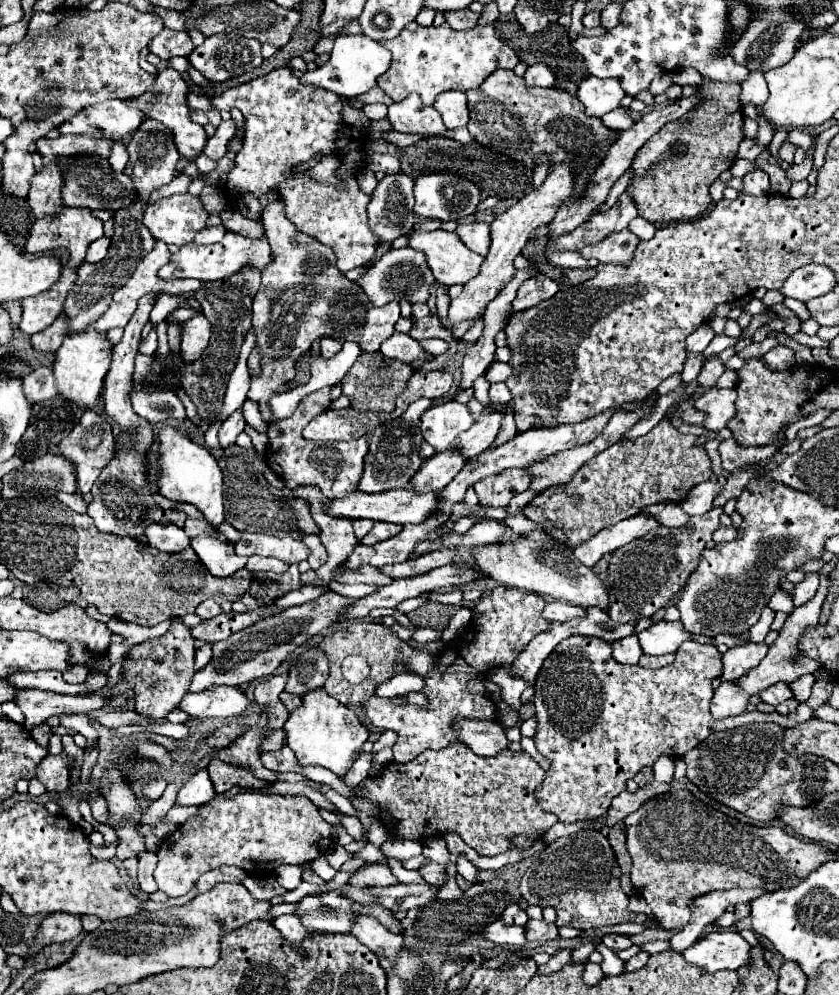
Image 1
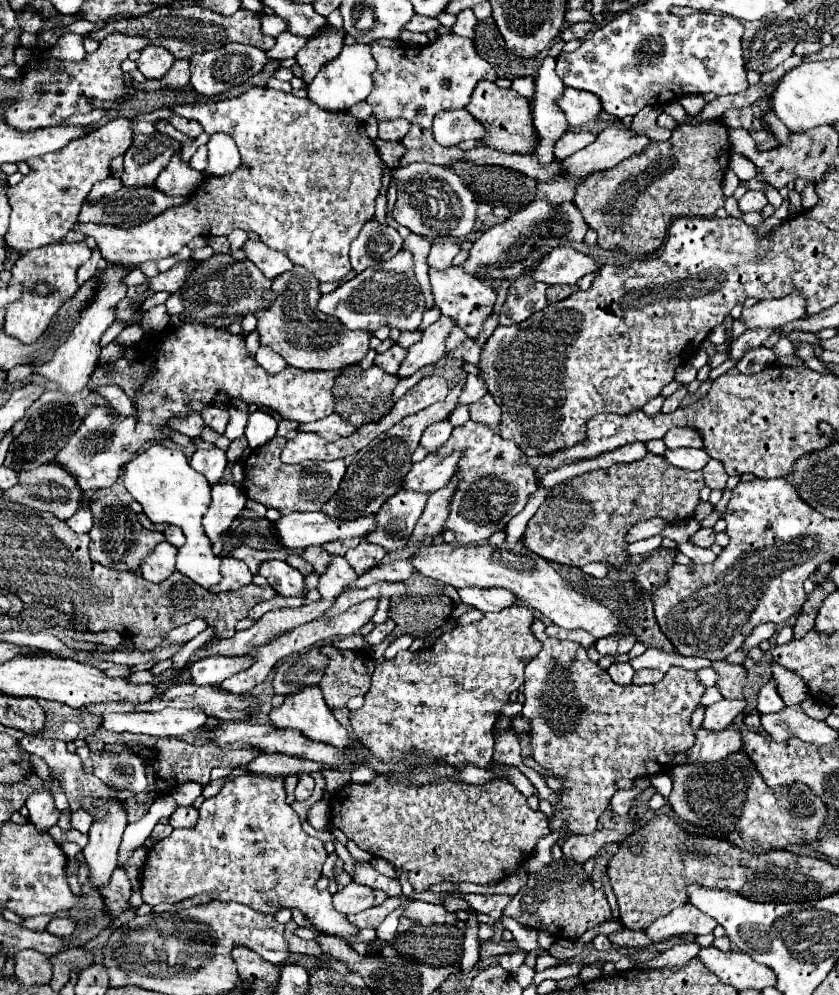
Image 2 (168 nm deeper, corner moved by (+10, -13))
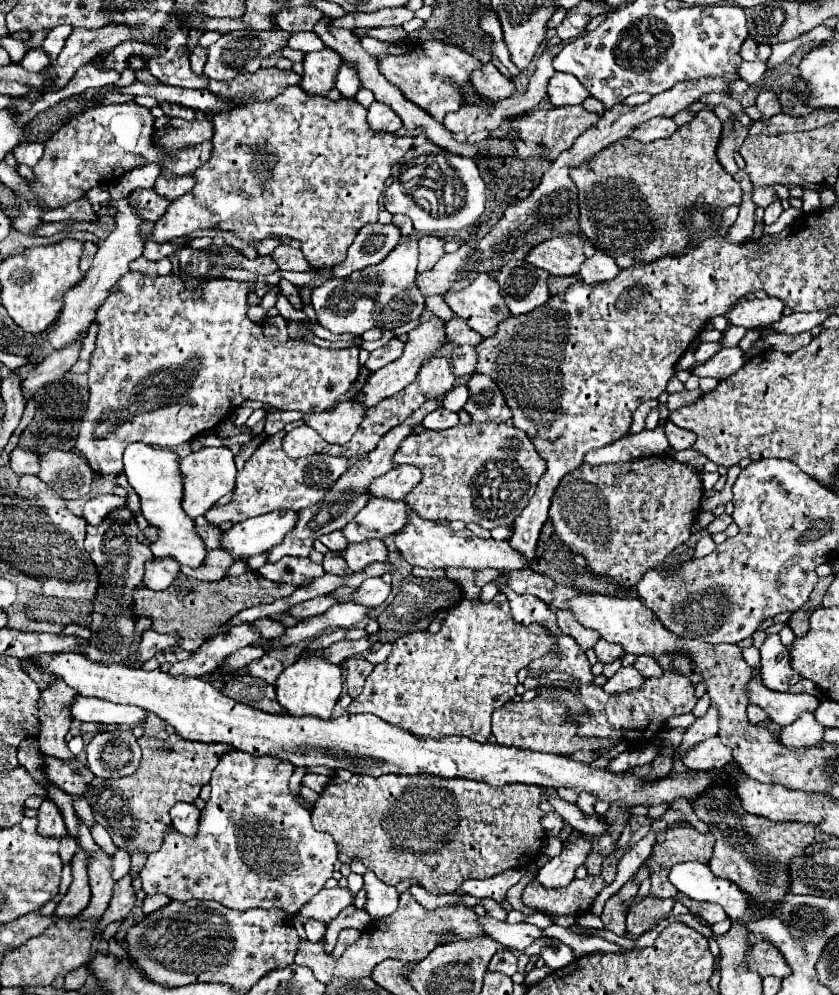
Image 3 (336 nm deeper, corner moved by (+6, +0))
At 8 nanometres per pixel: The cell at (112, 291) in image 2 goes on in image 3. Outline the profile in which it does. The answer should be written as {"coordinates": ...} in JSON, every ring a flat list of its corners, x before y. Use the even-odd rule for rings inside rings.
{"coordinates":[[128,199,114,201,114,207,118,209,118,213,116,213,116,229,100,243,98,253,96,253,96,257,92,261,92,267,88,269,84,279,76,287,66,291,66,295,64,295,64,305,62,305,62,311,60,311,60,317,58,317,58,327,48,337,48,341,50,341,50,345,54,349,62,349,66,345,72,345,90,327,90,323,94,323,96,311,100,309,100,305,108,297,108,291,112,287,116,287,116,283,126,273,130,273,130,263,142,255,144,239,138,235,138,225,142,223,142,219,128,205]]}

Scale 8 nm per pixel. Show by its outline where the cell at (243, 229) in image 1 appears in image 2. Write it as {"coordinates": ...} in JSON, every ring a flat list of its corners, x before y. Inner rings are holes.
{"coordinates":[[248,240,242,250,246,252,248,260,252,260,262,272,266,278,274,280,278,278,280,274,284,272,290,272,294,268,294,264,290,262,290,258,284,254,284,252,278,252,278,250,272,250,268,248,264,242,260,240]]}

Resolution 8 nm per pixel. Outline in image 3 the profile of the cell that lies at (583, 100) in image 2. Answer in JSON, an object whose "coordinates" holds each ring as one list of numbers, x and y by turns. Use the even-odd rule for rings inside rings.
{"coordinates":[[556,73,550,83,548,83,548,95,550,101,556,107,564,107,564,105,580,105,588,95,588,89,572,75,568,73]]}

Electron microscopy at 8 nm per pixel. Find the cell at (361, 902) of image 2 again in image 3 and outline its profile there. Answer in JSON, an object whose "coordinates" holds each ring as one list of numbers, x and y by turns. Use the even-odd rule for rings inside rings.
{"coordinates":[[334,887,334,889,322,889,320,895,316,895,308,905,304,905,298,915,302,921,306,921,306,917,318,919,322,923,328,923,330,919,334,919,344,907,354,903,354,895,348,887]]}

